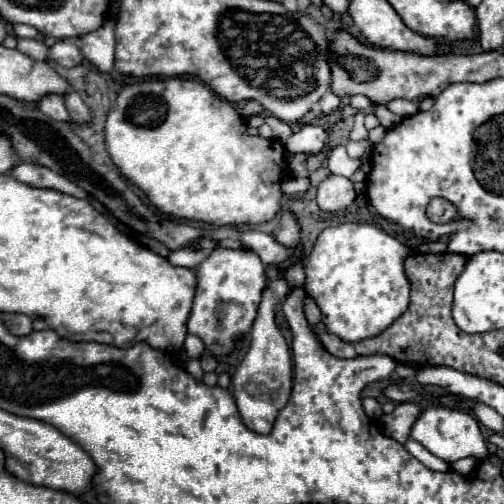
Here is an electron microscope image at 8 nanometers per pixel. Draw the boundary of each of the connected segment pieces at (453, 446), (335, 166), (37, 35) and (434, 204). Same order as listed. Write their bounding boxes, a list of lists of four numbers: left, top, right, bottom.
[[411,406,493,462],[327,146,361,178],[13,24,43,40],[427,198,459,224]]

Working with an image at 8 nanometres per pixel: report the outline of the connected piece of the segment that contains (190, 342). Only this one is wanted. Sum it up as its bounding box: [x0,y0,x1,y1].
[185,334,205,358]

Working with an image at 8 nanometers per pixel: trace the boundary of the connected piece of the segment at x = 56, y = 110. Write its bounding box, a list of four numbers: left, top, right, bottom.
[37,94,71,122]

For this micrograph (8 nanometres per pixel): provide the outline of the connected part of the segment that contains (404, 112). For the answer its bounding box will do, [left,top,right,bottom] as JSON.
[387,100,419,118]

